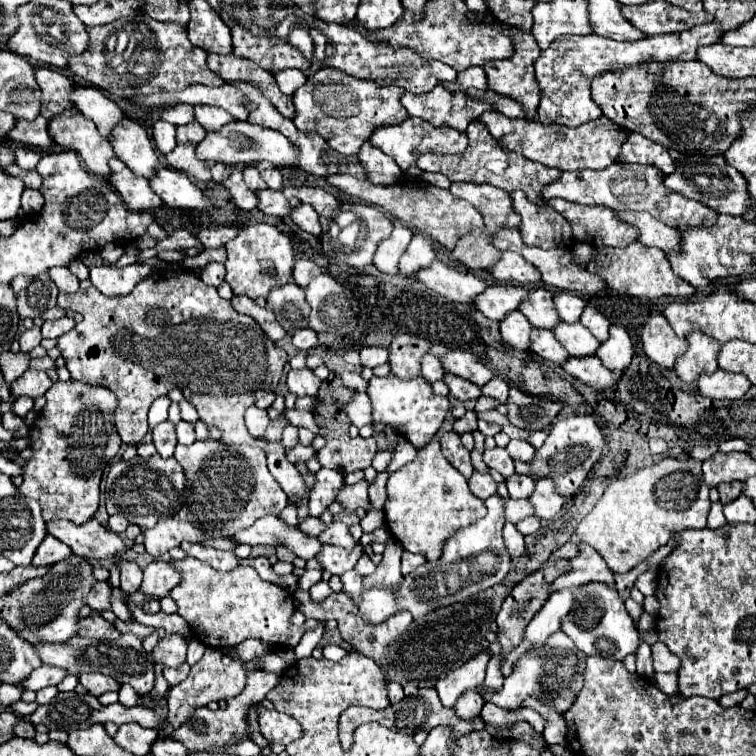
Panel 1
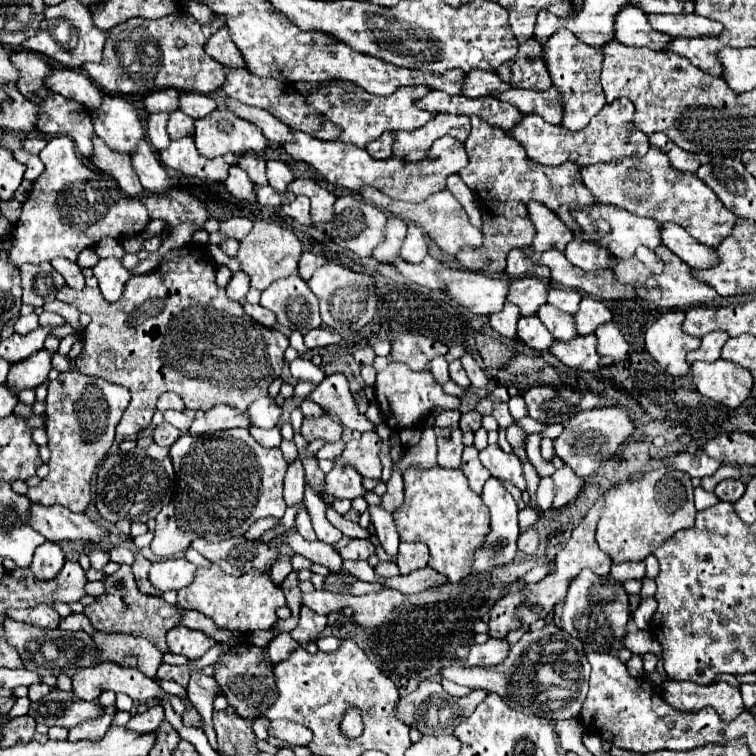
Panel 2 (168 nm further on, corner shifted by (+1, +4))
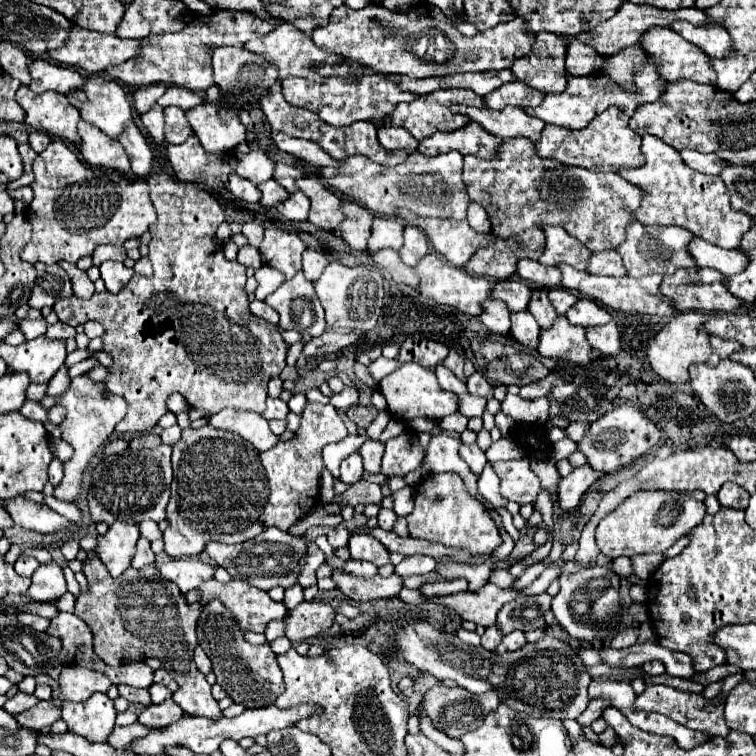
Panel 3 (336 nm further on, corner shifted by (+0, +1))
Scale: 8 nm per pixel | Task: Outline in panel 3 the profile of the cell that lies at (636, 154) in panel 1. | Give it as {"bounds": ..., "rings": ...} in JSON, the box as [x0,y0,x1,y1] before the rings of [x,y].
{"bounds":[681,149,727,175],"rings":[[[691,149],[681,151],[681,157],[691,169],[695,169],[699,173],[707,173],[707,175],[719,175],[727,167],[727,161],[719,159],[717,155],[703,155],[703,153],[697,153]]]}

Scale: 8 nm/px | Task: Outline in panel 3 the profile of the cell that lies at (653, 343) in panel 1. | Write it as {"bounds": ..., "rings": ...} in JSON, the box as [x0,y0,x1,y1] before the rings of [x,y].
{"bounds":[649,311,711,383],"rings":[[[689,311],[689,313],[677,313],[653,339],[649,345],[649,363],[653,371],[663,377],[669,383],[685,383],[689,379],[689,365],[693,363],[705,363],[711,355],[711,345],[709,345],[709,335],[699,329],[707,321],[705,313],[699,311]]]}

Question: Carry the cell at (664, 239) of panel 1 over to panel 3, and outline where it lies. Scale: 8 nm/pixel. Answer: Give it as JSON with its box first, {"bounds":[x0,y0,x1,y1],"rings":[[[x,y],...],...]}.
{"bounds":[689,237,747,275],"rings":[[[699,237],[689,243],[689,253],[693,255],[699,267],[717,269],[723,275],[735,275],[747,267],[747,253],[743,253],[743,249],[721,249]]]}

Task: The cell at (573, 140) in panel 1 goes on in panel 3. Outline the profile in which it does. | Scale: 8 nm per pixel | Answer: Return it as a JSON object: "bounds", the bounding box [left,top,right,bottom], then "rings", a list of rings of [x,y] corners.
{"bounds":[535,107,645,171],"rings":[[[609,107],[607,111],[599,113],[585,129],[573,131],[563,129],[559,125],[545,125],[541,133],[541,141],[535,143],[539,157],[557,159],[563,165],[577,165],[591,171],[613,171],[619,169],[635,169],[641,167],[645,157],[641,153],[641,135],[629,129],[629,117],[619,111],[617,107]]]}

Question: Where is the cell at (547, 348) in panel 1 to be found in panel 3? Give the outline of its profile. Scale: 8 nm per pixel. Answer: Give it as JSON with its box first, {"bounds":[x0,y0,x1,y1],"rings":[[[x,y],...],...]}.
{"bounds":[511,311,541,349],"rings":[[[527,311],[511,313],[511,337],[517,343],[521,343],[529,349],[537,349],[539,331],[541,331],[541,327],[537,325],[537,321],[531,313],[527,313]]]}

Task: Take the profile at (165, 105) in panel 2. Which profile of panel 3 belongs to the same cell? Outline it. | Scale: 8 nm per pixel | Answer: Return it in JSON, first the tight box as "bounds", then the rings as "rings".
{"bounds":[133,85,165,113],"rings":[[[145,85],[135,89],[133,93],[133,105],[137,113],[145,113],[147,109],[151,109],[153,103],[157,103],[157,99],[165,93],[165,85]]]}

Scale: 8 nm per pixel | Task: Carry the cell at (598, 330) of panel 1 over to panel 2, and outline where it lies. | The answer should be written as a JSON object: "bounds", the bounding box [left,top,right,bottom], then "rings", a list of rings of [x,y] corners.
{"bounds":[574,296,612,336],"rings":[[[584,296],[582,302],[580,302],[578,312],[574,314],[574,318],[576,318],[576,330],[578,330],[578,334],[580,336],[586,336],[586,334],[594,334],[594,330],[600,324],[610,322],[612,320],[612,314],[604,306],[604,302],[594,300],[590,296]]]}

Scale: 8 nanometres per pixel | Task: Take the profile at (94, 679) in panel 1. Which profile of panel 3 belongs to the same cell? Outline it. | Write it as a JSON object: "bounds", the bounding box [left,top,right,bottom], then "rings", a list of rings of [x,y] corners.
{"bounds":[57,667,111,703],"rings":[[[63,667],[57,683],[61,697],[69,703],[87,701],[93,693],[107,693],[107,689],[111,687],[111,681],[103,673],[87,667]]]}

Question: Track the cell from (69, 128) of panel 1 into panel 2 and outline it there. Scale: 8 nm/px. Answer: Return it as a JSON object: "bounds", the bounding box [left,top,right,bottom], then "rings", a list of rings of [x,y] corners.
{"bounds":[38,90,94,156],"rings":[[[42,90],[44,102],[40,104],[40,116],[38,116],[38,130],[50,136],[68,136],[76,142],[82,156],[92,156],[92,138],[94,124],[84,106],[78,102],[72,102],[68,98],[62,98],[60,94],[54,94],[50,90]]]}

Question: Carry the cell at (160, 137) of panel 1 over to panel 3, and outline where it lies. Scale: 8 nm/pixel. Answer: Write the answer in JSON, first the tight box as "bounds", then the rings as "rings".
{"bounds":[141,103,163,143],"rings":[[[155,103],[147,113],[141,115],[141,121],[145,129],[151,133],[151,137],[157,143],[163,143],[163,107]]]}

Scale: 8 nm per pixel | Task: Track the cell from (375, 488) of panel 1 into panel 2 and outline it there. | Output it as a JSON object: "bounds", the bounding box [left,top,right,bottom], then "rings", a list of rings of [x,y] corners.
{"bounds":[382,470,402,512],"rings":[[[392,470],[390,480],[386,482],[386,494],[382,496],[382,508],[394,512],[402,504],[402,476],[400,470]]]}

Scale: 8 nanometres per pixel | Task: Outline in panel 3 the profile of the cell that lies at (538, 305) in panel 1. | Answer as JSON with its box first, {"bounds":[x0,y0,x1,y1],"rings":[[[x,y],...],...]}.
{"bounds":[491,279,531,313],"rings":[[[507,279],[507,281],[499,281],[493,285],[491,297],[505,301],[507,307],[517,313],[517,311],[527,309],[527,303],[531,299],[531,289],[527,283],[519,279]]]}

